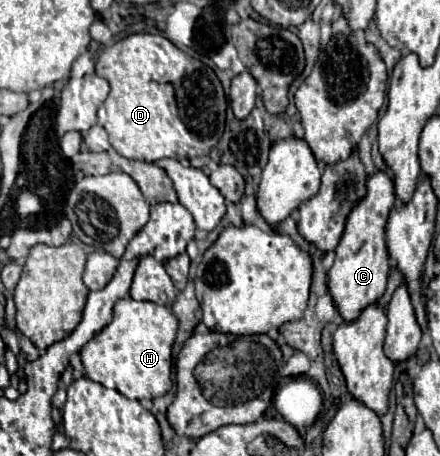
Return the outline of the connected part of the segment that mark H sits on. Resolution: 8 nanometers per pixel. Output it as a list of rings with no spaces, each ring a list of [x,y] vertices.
[[[122,298],[114,306],[112,322],[96,334],[80,352],[86,376],[106,388],[114,388],[126,398],[142,400],[142,398],[158,398],[164,396],[172,388],[172,344],[176,338],[178,320],[168,306],[160,306],[154,302],[138,302],[132,298]]]

